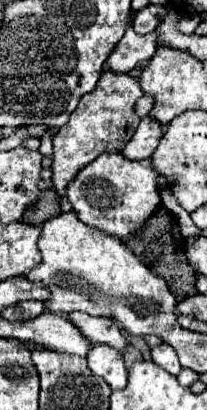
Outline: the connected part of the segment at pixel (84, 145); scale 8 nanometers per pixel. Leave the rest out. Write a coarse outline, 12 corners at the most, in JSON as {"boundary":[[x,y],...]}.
{"boundary":[[103,71],[53,135],[59,197],[141,121],[139,79]]}

